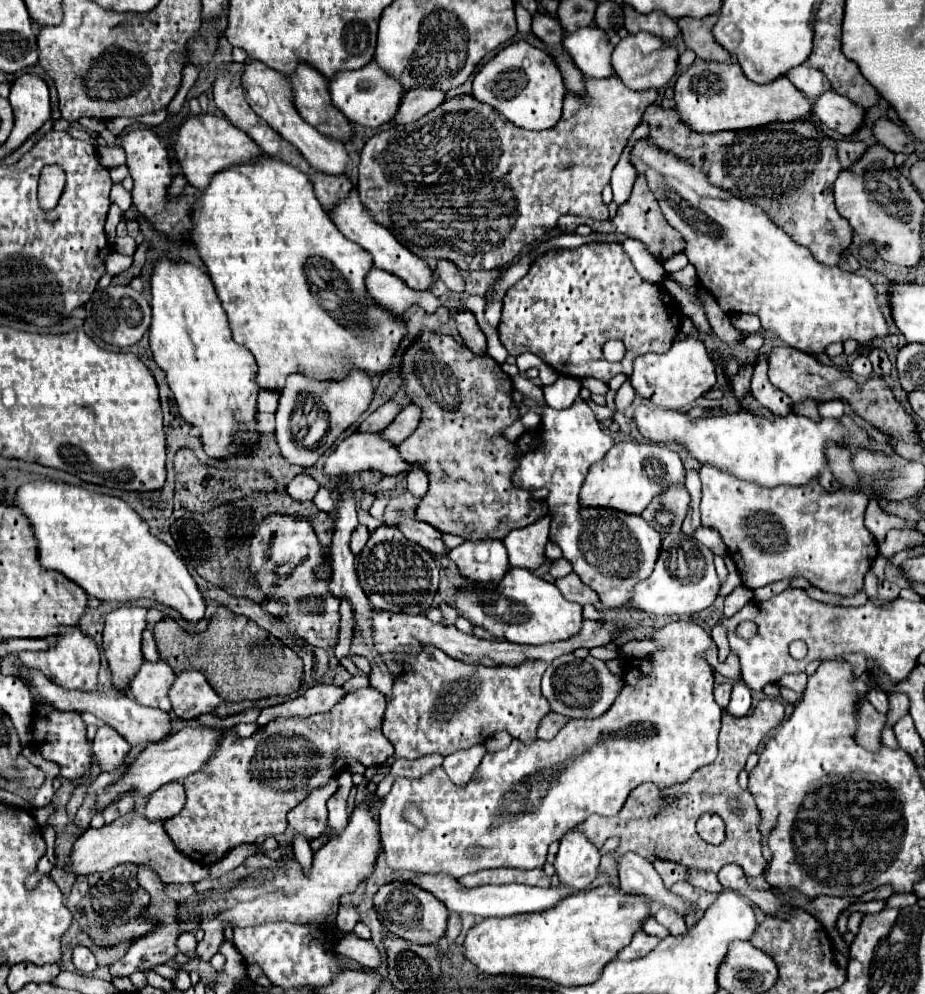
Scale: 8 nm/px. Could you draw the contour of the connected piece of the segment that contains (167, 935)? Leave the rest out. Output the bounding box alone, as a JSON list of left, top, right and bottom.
[110,867,200,977]

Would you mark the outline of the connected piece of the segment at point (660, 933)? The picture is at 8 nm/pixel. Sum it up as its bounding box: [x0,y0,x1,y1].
[642,917,670,939]

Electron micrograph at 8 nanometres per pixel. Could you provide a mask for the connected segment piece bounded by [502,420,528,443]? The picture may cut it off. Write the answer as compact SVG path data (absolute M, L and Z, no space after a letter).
M516 420L514 425L510 425L510 427L506 427L506 431L502 433L510 443L514 443L518 437L528 432L528 430L522 425L520 420Z

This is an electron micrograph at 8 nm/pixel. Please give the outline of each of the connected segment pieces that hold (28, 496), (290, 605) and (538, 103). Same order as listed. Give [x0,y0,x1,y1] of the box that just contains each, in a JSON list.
[[16,481,204,621],[248,515,340,647],[472,41,566,131]]

